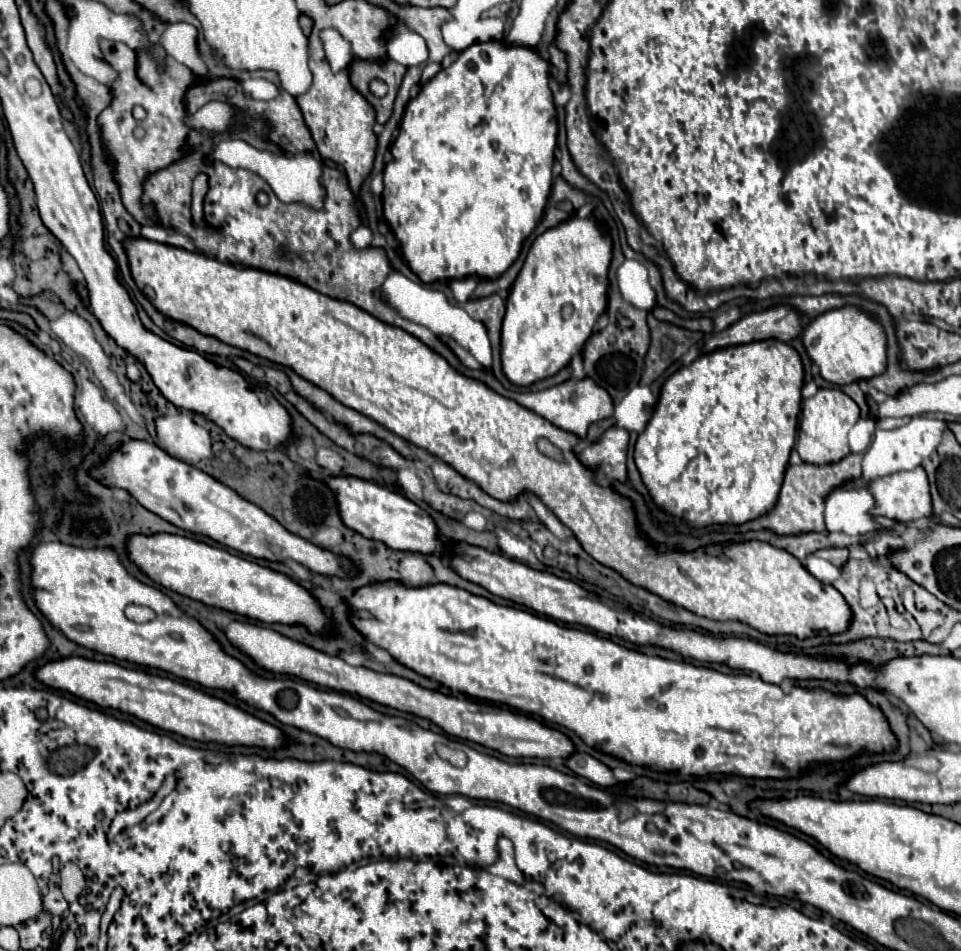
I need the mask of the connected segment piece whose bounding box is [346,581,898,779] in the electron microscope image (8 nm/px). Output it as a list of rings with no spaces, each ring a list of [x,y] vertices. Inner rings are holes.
[[[376,581],[368,583],[366,587],[360,587],[352,593],[350,599],[346,599],[346,605],[350,607],[350,623],[364,635],[366,641],[370,641],[376,647],[386,649],[398,663],[404,667],[436,679],[438,683],[446,685],[452,691],[464,693],[468,697],[484,699],[484,701],[494,701],[508,705],[512,709],[538,715],[544,721],[558,723],[570,731],[574,731],[588,747],[596,751],[604,751],[616,759],[626,761],[628,765],[640,765],[640,767],[650,767],[652,771],[658,773],[680,773],[680,775],[712,775],[712,773],[724,773],[724,775],[738,775],[738,777],[756,777],[756,779],[792,779],[792,777],[802,777],[796,773],[796,767],[804,767],[812,761],[830,761],[830,759],[840,759],[840,757],[850,757],[856,753],[866,753],[866,755],[876,755],[876,753],[888,753],[898,749],[898,739],[890,729],[890,723],[886,715],[880,711],[880,707],[872,705],[862,693],[852,693],[852,695],[842,695],[842,693],[830,693],[826,689],[804,689],[804,687],[792,687],[788,693],[780,689],[780,685],[766,683],[760,677],[754,675],[726,675],[710,667],[694,667],[684,661],[668,661],[662,657],[648,657],[644,653],[638,653],[634,649],[628,649],[624,645],[618,645],[606,637],[598,637],[588,631],[572,629],[566,625],[558,625],[550,619],[542,619],[534,613],[506,607],[492,603],[486,597],[472,595],[460,587],[452,587],[446,583],[436,583],[436,585],[424,585],[424,587],[408,587],[400,581]]]

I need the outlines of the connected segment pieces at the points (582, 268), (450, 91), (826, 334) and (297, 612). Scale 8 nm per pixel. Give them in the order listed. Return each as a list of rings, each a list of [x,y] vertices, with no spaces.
[[[572,217],[554,229],[542,233],[528,251],[526,263],[516,277],[506,301],[506,315],[502,323],[502,371],[514,385],[532,385],[540,379],[556,375],[566,367],[576,353],[582,351],[592,327],[606,309],[608,267],[612,259],[612,241],[602,233],[592,217]]]
[[[500,41],[474,43],[468,49],[460,51],[458,59],[450,67],[442,69],[436,77],[432,77],[422,87],[420,95],[408,103],[406,113],[402,117],[404,125],[400,123],[398,137],[390,149],[392,159],[384,167],[382,211],[384,211],[386,223],[390,225],[394,237],[400,243],[404,261],[408,263],[410,271],[420,277],[420,281],[434,283],[434,281],[452,281],[452,279],[464,279],[464,277],[498,279],[518,259],[526,237],[534,231],[534,227],[542,217],[542,211],[546,207],[546,201],[552,189],[552,163],[554,163],[558,127],[556,127],[556,109],[552,103],[552,91],[548,87],[548,75],[550,75],[550,63],[540,59],[534,49],[510,47]]]
[[[842,307],[816,317],[802,331],[802,345],[818,365],[822,379],[836,385],[870,379],[886,369],[886,335],[870,315],[856,307]]]
[[[134,533],[126,539],[126,551],[128,559],[154,583],[206,605],[214,605],[250,619],[260,619],[264,623],[302,623],[312,633],[326,633],[330,625],[330,617],[322,611],[318,601],[298,583],[288,579],[284,573],[236,557],[226,549],[172,533]]]

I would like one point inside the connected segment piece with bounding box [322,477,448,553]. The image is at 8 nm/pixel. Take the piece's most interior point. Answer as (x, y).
(378, 513)

